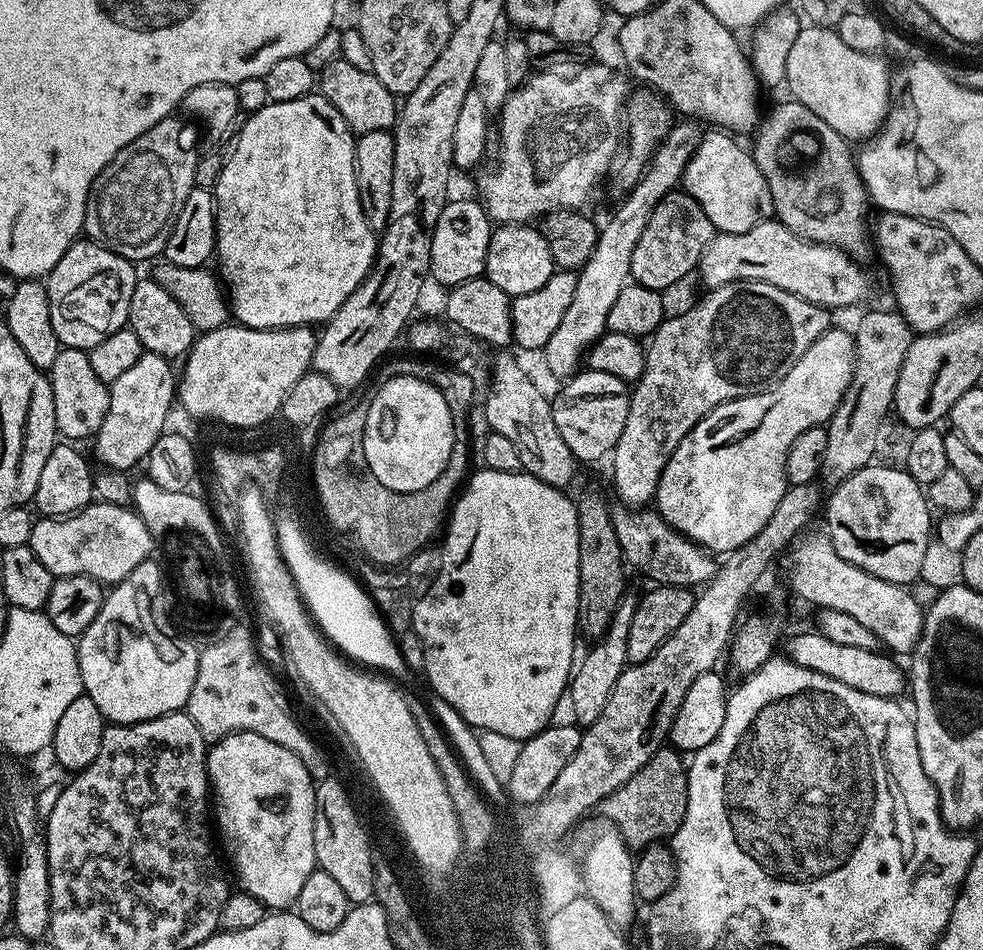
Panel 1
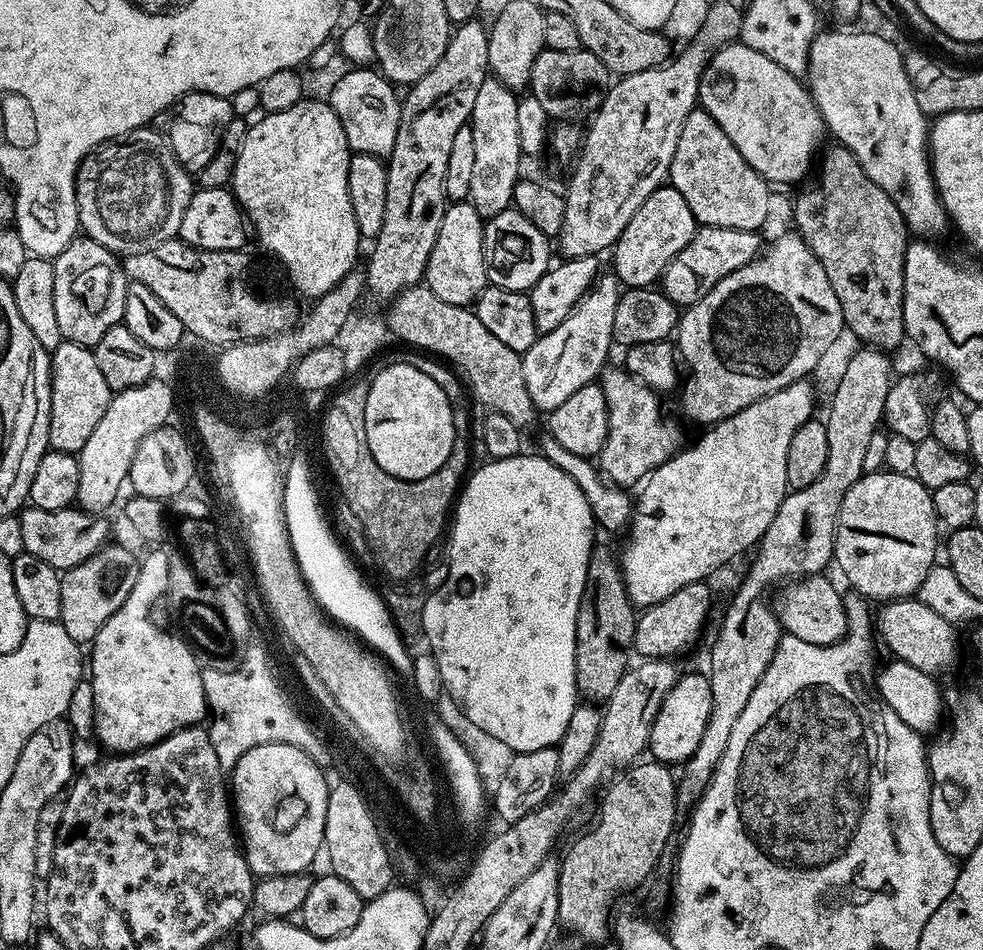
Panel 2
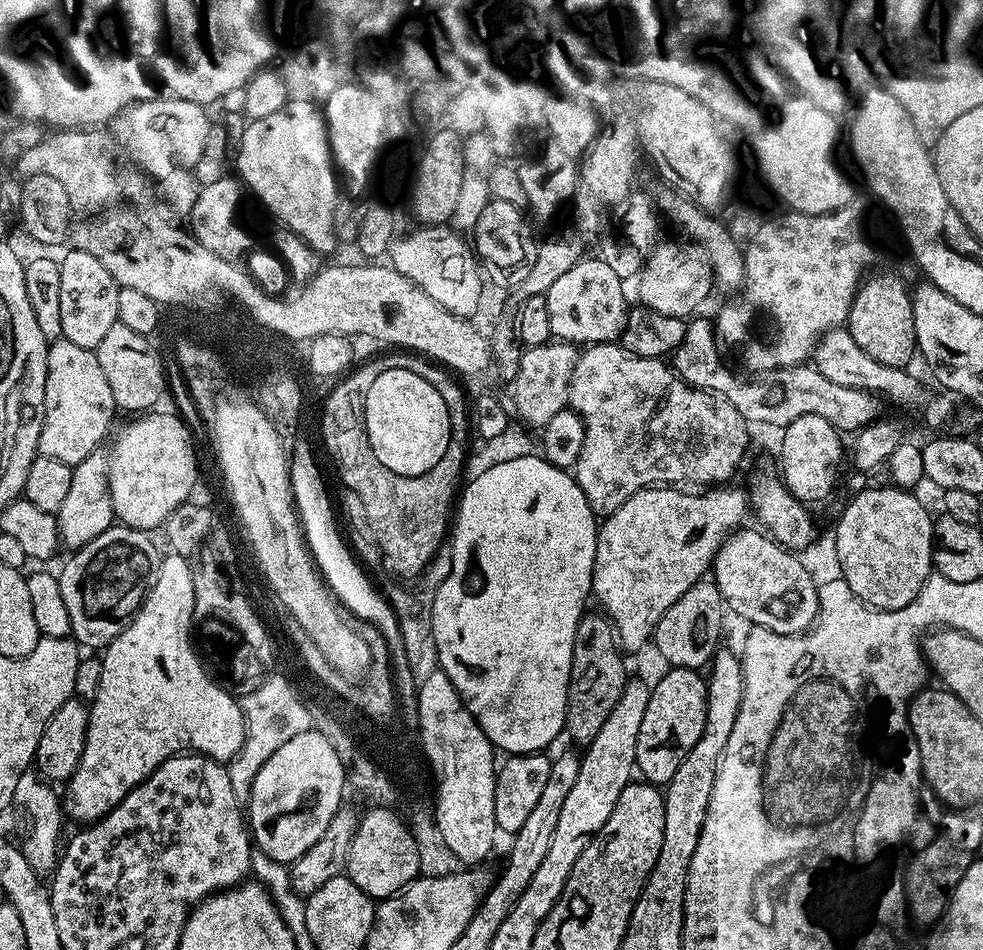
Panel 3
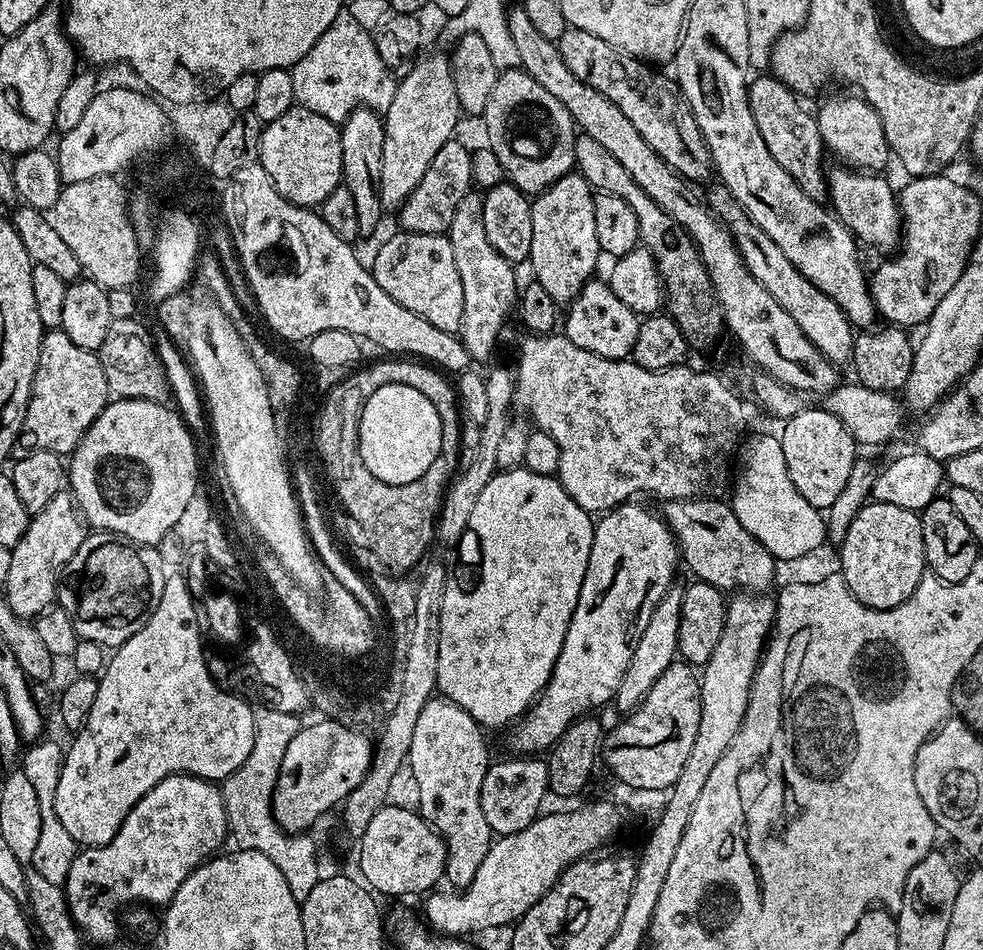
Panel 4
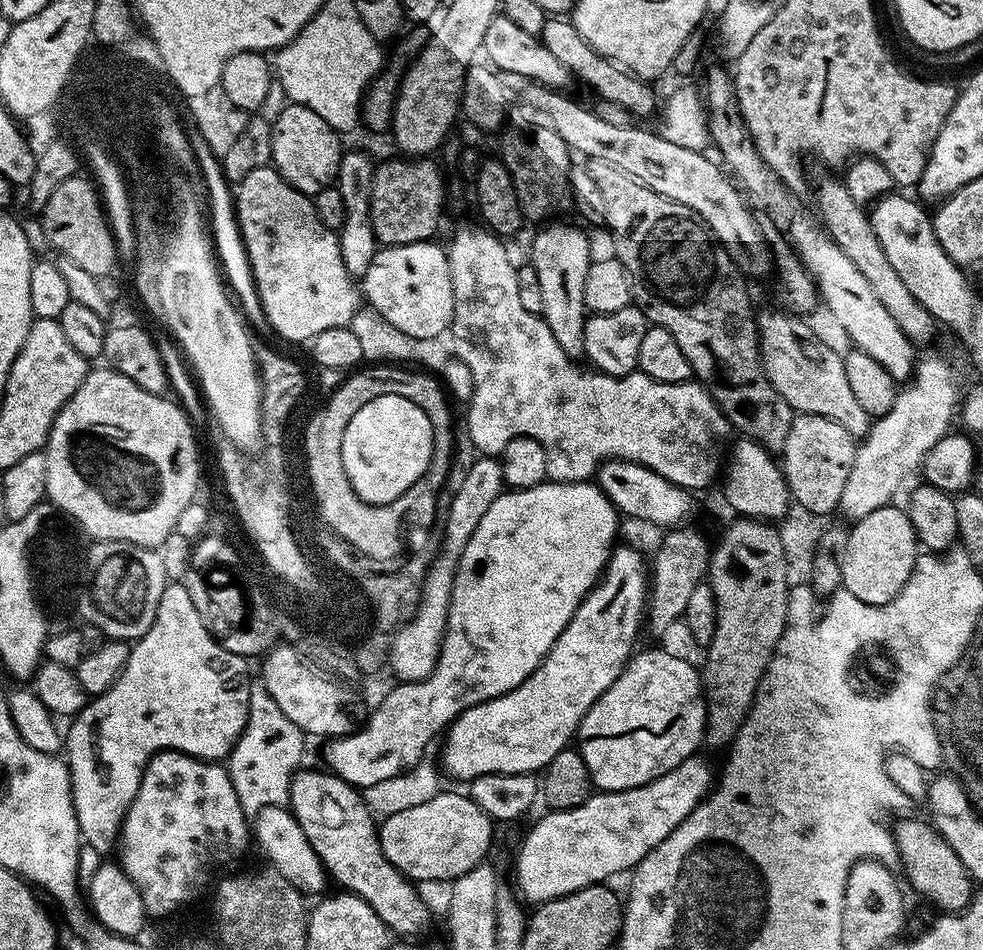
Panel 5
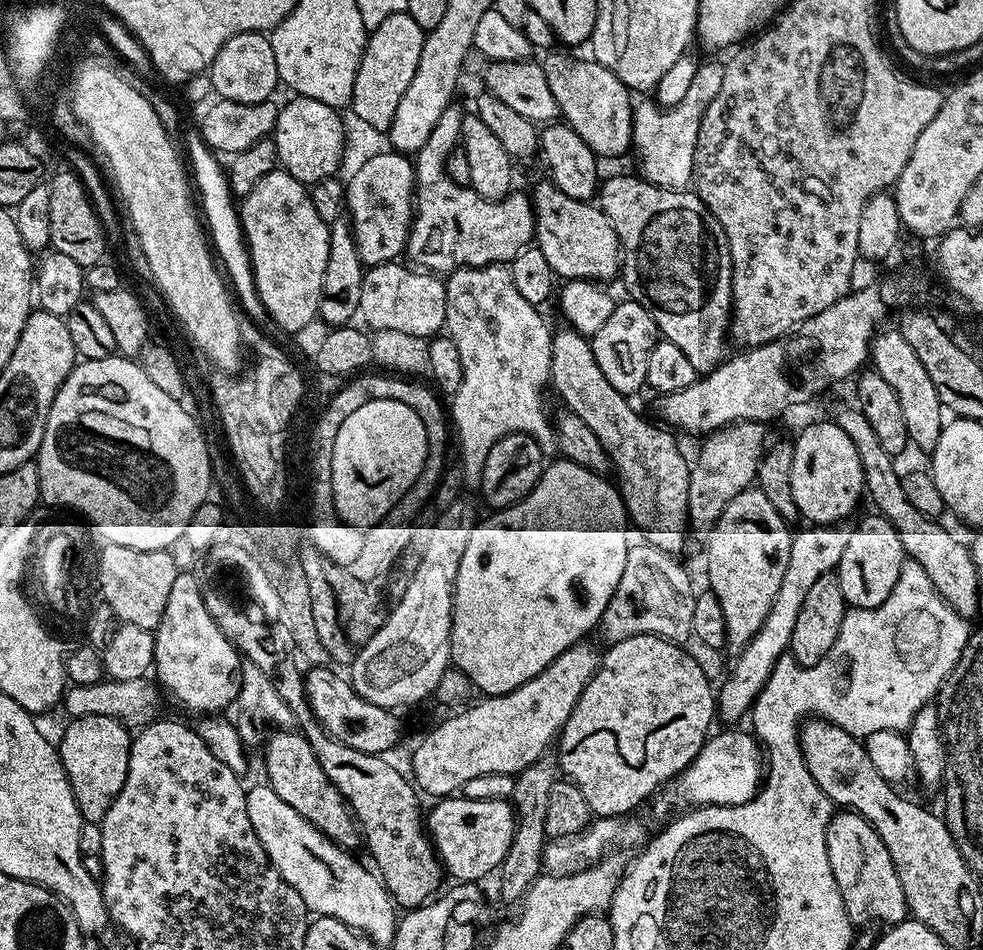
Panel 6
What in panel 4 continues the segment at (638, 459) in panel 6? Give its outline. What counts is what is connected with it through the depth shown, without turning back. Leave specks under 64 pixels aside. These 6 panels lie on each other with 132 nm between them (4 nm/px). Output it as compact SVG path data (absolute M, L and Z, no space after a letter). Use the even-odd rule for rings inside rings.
M573 170L568 172L558 182L554 182L546 191L539 193L532 200L532 221L534 222L534 238L530 238L530 254L527 263L532 264L531 275L545 288L550 298L558 306L567 306L580 295L582 286L597 275L596 263L602 259L598 246L598 233L594 230L594 190Z

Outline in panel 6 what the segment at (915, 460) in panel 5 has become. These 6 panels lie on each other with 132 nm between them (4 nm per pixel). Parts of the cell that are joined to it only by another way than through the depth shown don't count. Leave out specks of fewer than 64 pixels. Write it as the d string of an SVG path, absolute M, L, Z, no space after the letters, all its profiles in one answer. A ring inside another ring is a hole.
M804 526L799 533L793 535L790 542L790 559L786 561L786 574L782 574L782 586L778 586L778 594L774 594L774 606L770 606L770 614L766 614L766 622L762 624L758 630L758 634L754 634L754 638L750 638L750 642L745 648L739 649L736 661L731 661L730 667L727 669L723 680L718 684L718 691L715 693L716 710L719 719L724 719L725 725L732 726L735 720L740 720L749 715L753 704L756 703L758 694L766 686L766 682L770 678L770 674L774 670L776 663L783 658L790 649L790 638L794 634L794 625L798 622L798 613L802 611L802 601L806 599L806 593L814 587L814 582L818 582L818 578L822 578L822 574L827 572L835 572L842 562L842 553L846 551L846 546L850 542L850 534L852 528L848 526Z

